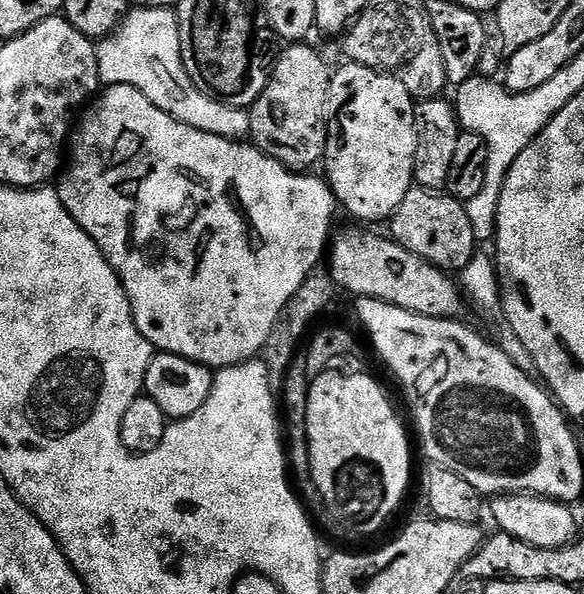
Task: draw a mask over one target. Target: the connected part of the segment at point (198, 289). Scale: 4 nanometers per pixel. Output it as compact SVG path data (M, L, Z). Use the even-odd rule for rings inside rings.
M129 85L107 86L99 94L95 105L96 109L88 107L83 110L71 134L70 156L67 158L66 168L59 174L58 192L74 223L78 223L78 227L82 227L82 231L86 231L86 235L90 235L90 239L98 243L98 251L102 251L106 263L110 263L110 267L114 267L114 271L120 276L130 299L138 331L142 331L145 339L152 344L153 350L185 357L213 371L253 360L263 350L266 339L270 339L270 331L286 303L290 303L304 280L312 276L319 266L316 264L319 261L321 264L329 248L330 238L334 233L332 220L335 219L336 213L338 214L338 202L332 196L327 180L320 178L319 181L316 177L308 177L312 175L287 169L251 143L222 139L218 135L198 131L174 119L166 111L154 107L154 103L150 103L150 99L142 95L142 91Z

